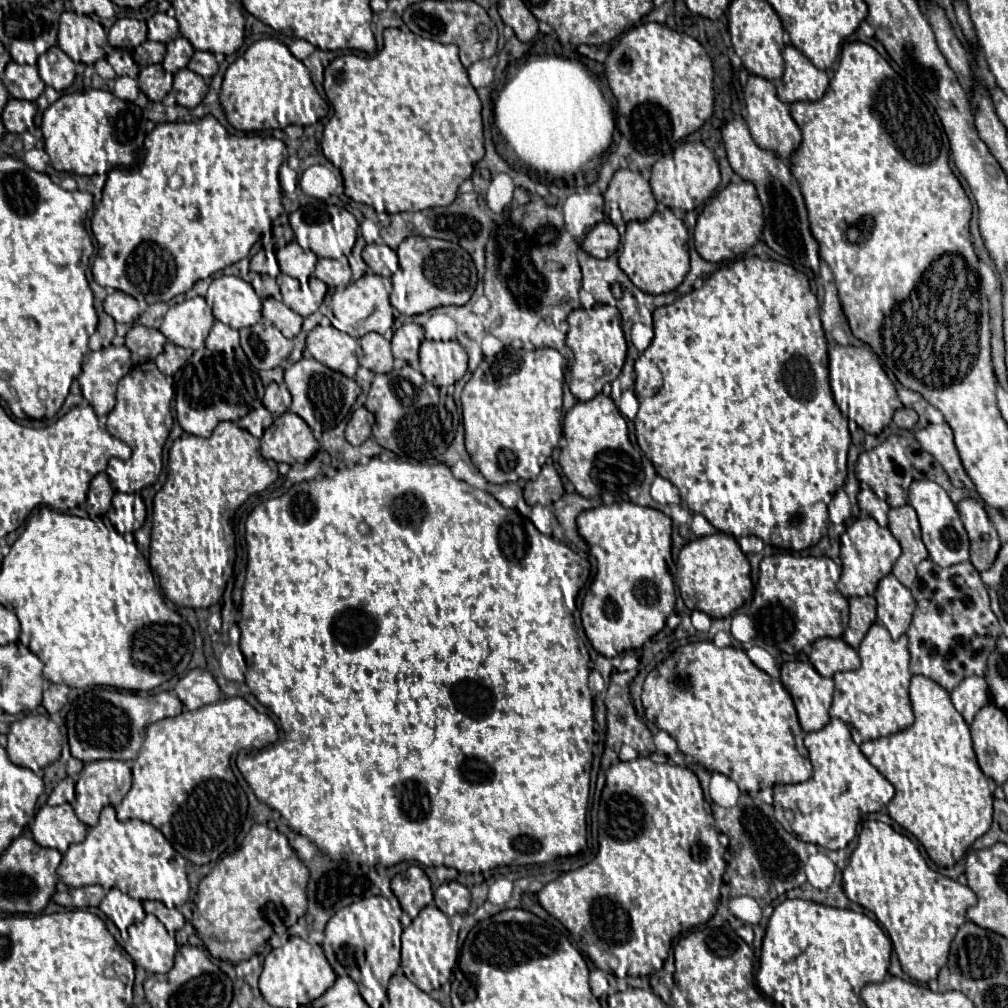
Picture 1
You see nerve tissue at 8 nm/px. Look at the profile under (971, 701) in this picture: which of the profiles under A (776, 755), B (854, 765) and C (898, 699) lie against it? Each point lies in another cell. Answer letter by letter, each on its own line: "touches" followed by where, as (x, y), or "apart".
A: apart
B: apart
C: apart

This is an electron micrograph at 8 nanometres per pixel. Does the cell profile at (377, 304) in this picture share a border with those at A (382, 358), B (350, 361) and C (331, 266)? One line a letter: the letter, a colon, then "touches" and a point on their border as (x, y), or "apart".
A: touches (372, 331)
B: touches (351, 336)
C: touches (345, 286)

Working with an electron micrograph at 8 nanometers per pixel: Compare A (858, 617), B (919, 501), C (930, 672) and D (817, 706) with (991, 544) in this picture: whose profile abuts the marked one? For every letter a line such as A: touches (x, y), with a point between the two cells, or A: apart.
A: apart
B: touches (965, 531)
C: touches (974, 567)
D: apart

